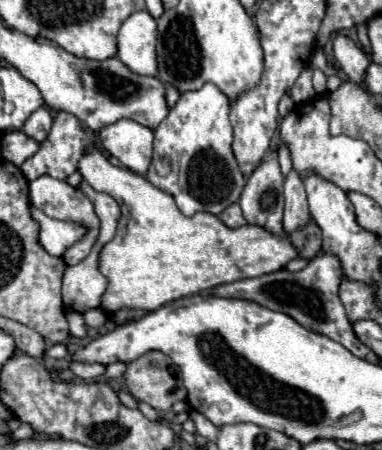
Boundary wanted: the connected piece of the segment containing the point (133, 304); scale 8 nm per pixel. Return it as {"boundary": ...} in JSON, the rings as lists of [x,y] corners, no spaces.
{"boundary":[[[91,150],[89,154],[83,156],[83,160],[79,162],[79,172],[91,184],[93,190],[113,196],[121,206],[121,220],[117,226],[117,234],[111,242],[103,246],[99,256],[99,270],[109,280],[109,286],[101,296],[101,306],[99,306],[103,312],[117,312],[121,308],[151,312],[183,296],[201,294],[227,282],[255,278],[281,270],[289,260],[297,258],[297,252],[295,248],[291,248],[287,236],[273,236],[265,228],[255,228],[249,224],[241,228],[227,228],[217,216],[209,212],[197,212],[193,218],[183,216],[175,200],[167,192],[155,188],[145,176],[135,174],[129,168],[117,168],[109,164],[109,160],[99,150]]]}

